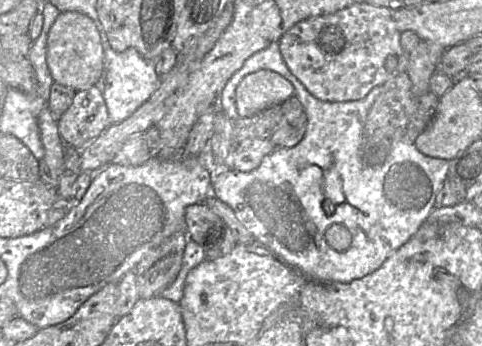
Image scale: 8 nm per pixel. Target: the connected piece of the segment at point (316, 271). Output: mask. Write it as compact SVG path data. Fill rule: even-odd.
M279 41L271 43L267 48L254 53L243 64L243 66L235 72L228 80L223 90L220 93L218 100L218 108L225 113L232 122L239 119L236 108L236 89L241 80L254 72L259 70L274 71L286 80L288 80L294 87L294 95L301 102L304 112L307 116L307 129L301 142L292 148L275 148L270 154L266 155L258 168L250 172L239 172L236 170L227 170L216 177L212 177L212 195L217 199L227 204L235 213L236 218L242 225L252 234L252 236L264 246L268 247L283 263L285 263L294 272L297 272L312 280L323 282L350 282L360 279L375 270L377 270L383 262L399 247L406 243L418 231L420 226L427 219L431 211L435 208L435 199L447 179L449 161L445 159L432 158L422 154L414 143L397 142L391 148L384 164L380 166L372 166L363 161L362 158L362 140L364 125L367 114L373 105L376 98L380 95L381 86L374 87L364 98L354 101L346 102L327 102L314 97L300 80L292 74L285 64L280 53Z

